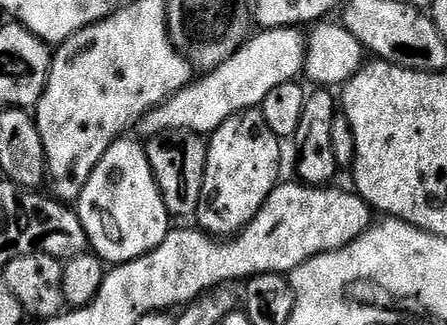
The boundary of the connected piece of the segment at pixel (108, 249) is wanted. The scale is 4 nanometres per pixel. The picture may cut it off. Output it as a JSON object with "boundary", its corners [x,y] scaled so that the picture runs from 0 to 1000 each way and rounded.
{"boundary":[[[293,422],[260,431],[224,483],[224,508],[206,520],[206,545],[197,545],[197,569],[170,615],[170,646],[188,692],[188,717],[197,729],[208,782],[246,815],[284,809],[315,785],[329,785],[371,738],[371,720],[385,708],[385,665],[367,631],[358,582],[349,569],[349,545],[340,532],[340,508],[331,495],[324,449]]]}

